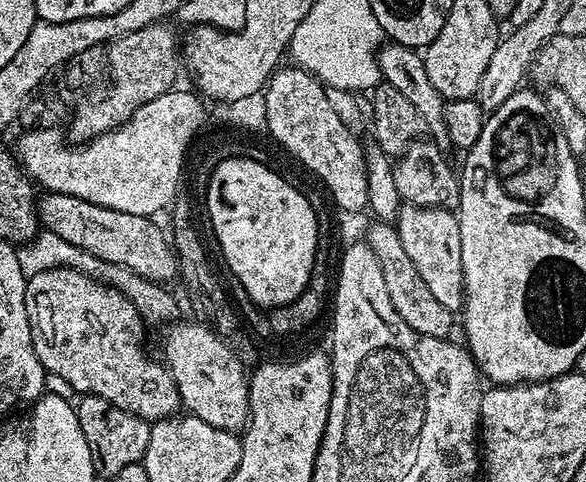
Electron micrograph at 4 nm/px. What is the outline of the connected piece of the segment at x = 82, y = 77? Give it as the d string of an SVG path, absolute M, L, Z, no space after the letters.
M160 21L149 25L145 29L137 29L137 33L125 33L125 37L117 37L108 43L101 45L93 45L93 49L85 49L85 53L81 53L78 59L70 64L69 70L71 75L75 78L75 83L79 87L83 87L83 92L75 99L75 107L73 103L73 110L69 115L69 128L71 127L71 135L69 131L69 139L72 144L78 145L80 143L88 143L90 139L95 139L99 135L103 135L106 131L111 131L115 127L119 127L122 123L131 116L137 109L141 109L141 105L145 105L149 101L153 101L153 97L161 97L166 91L172 90L176 86L175 74L181 71L181 39L180 36L175 36L175 31L166 22Z

